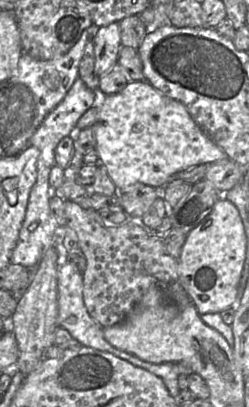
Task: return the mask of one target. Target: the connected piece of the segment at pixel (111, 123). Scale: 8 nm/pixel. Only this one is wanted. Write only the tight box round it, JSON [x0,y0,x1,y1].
[93,81,227,191]

